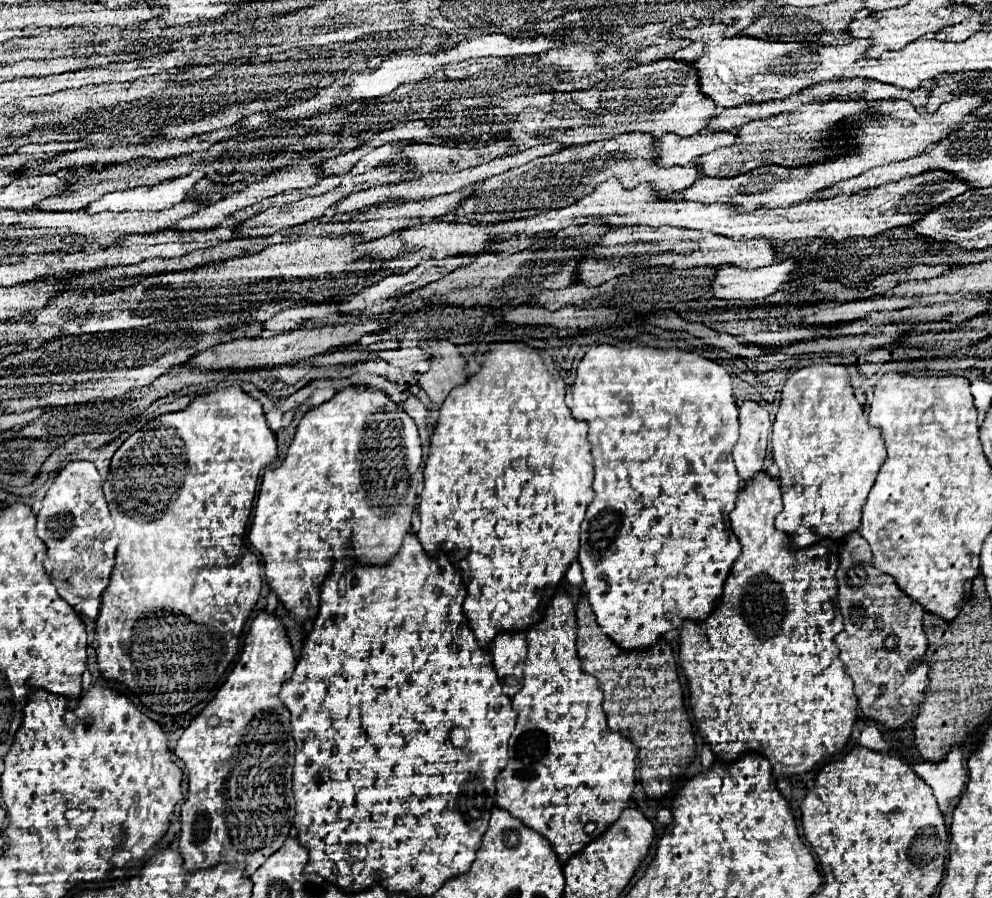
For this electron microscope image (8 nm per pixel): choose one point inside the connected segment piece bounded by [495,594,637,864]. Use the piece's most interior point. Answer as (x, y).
(566, 768)

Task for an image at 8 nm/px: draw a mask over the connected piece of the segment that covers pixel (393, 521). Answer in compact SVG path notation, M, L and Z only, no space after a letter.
M345 388L343 392L335 394L333 400L321 404L315 410L309 410L303 416L303 420L297 426L297 434L295 434L295 438L289 446L289 452L287 452L285 460L281 462L281 466L265 470L261 490L259 490L259 496L257 496L257 504L255 504L253 524L249 528L249 544L263 558L267 584L277 594L279 602L285 606L285 610L291 614L291 618L295 618L297 624L303 624L307 618L315 620L315 616L319 612L319 592L321 592L319 588L327 580L327 576L331 574L335 560L345 562L349 568L357 566L357 564L383 566L395 556L395 552L399 552L401 542L403 542L405 534L411 528L411 516L413 516L413 510L415 510L415 504L417 504L417 484L419 484L417 482L417 472L419 472L419 466L421 466L421 442L419 442L415 422L405 412L401 412L399 406L395 402L391 402L379 390Z

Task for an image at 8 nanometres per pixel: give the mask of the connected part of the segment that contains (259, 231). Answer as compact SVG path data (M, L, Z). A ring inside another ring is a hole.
M343 180L335 190L323 194L323 196L315 196L315 198L303 198L299 202L291 202L285 206L271 206L265 212L245 220L239 226L239 232L243 236L269 236L269 234L277 234L283 230L289 230L293 226L311 222L311 220L319 220L327 208L335 202L339 202L341 198L349 196L355 190L363 190L365 186L355 186L351 180Z

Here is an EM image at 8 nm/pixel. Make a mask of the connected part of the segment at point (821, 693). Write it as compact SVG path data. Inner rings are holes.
M759 472L759 476L751 482L747 482L747 488L743 488L739 492L737 506L731 512L731 528L733 528L733 534L737 536L743 552L731 568L731 574L729 574L729 578L725 582L725 588L723 588L723 598L721 598L719 606L713 610L713 614L707 620L703 620L703 622L685 622L685 626L681 630L681 644L679 644L679 662L681 662L681 668L683 668L683 672L687 676L687 682L689 682L689 692L691 692L689 702L691 702L695 722L697 722L697 730L701 732L703 740L711 746L713 754L725 764L739 760L747 752L761 754L763 758L767 758L771 762L775 778L807 774L817 764L821 764L827 758L843 752L845 746L847 746L847 740L851 736L853 724L857 720L857 700L855 700L855 694L853 694L853 680L845 674L843 662L839 660L839 648L835 644L835 636L843 630L843 622L833 622L833 618L839 614L839 608L837 608L837 580L835 580L835 570L837 570L837 562L839 562L837 542L823 540L823 542L819 542L815 546L809 546L809 548L803 548L803 550L791 550L789 536L787 534L783 536L783 532L779 532L773 526L773 520L779 512L781 512L779 482L769 478L767 472Z

